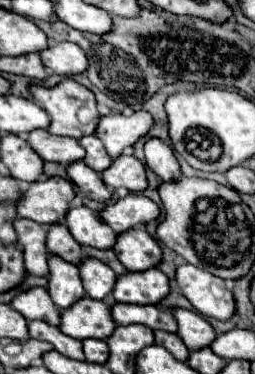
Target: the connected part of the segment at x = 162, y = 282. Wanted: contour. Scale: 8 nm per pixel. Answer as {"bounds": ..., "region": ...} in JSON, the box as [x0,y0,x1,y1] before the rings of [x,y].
{"bounds":[112,269,168,305],"region":[[[148,269],[142,273],[126,273],[118,277],[112,295],[118,303],[158,305],[168,293],[168,277],[160,269]]]}

